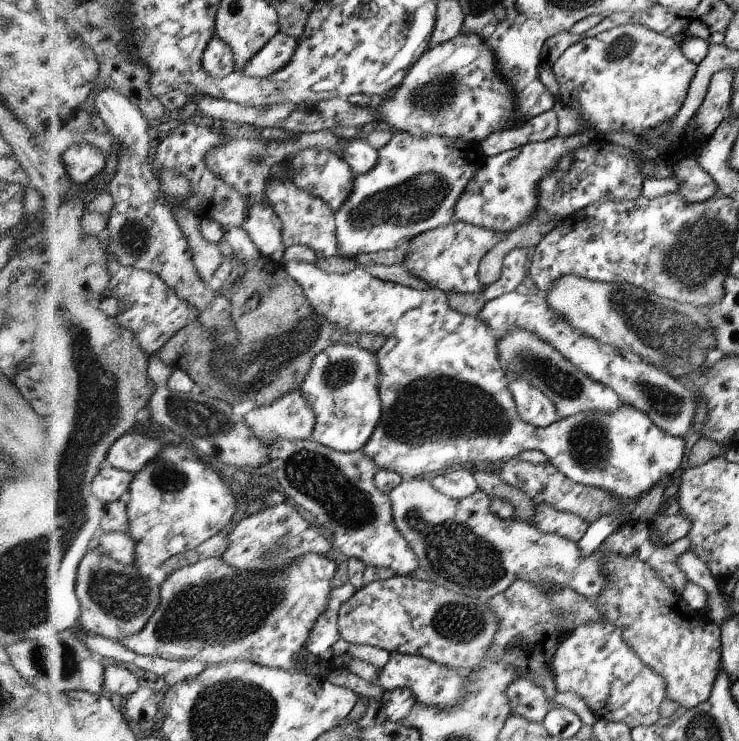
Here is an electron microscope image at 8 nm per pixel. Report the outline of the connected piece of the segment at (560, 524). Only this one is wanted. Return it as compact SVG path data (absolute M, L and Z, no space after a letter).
M537 504L536 516L531 523L544 534L554 533L573 539L583 537L589 528L587 519L571 512L556 510L556 507L550 504Z

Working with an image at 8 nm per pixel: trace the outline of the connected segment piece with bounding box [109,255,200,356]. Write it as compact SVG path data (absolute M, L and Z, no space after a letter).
M110 255L110 270L112 270L112 290L110 297L120 298L124 302L124 314L117 320L124 327L135 332L141 343L142 350L154 356L190 322L199 320L200 310L180 298L179 291L170 286L165 278L149 270L140 270L134 266L124 266L118 256Z

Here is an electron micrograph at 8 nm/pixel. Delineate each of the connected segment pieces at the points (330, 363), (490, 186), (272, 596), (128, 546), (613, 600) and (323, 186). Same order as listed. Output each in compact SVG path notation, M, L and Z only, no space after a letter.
M334 344L328 346L328 350L320 352L315 358L315 364L312 365L307 380L298 388L312 406L312 410L316 412L312 439L342 453L362 451L364 445L371 440L372 433L378 428L383 416L382 396L379 394L381 372L378 356L355 344Z
M582 131L566 138L556 136L544 142L529 142L514 150L487 157L455 205L454 221L502 232L510 232L532 223L539 213L543 182L556 174L564 157L578 150L580 146L588 146L588 142L592 142L594 138L596 136L592 132Z
M310 553L304 558L298 558L282 572L264 576L251 575L250 572L230 566L222 556L198 561L195 565L174 571L163 582L163 602L147 627L142 632L117 642L120 645L124 643L126 648L141 655L172 660L196 659L196 654L216 644L230 646L232 642L248 642L248 652L244 654L244 659L264 666L298 671L298 668L304 668L302 662L308 660L310 651L306 646L310 642L315 622L327 609L331 593L334 592L332 588L336 565L334 560L328 560L324 555Z
M103 532L97 534L93 548L101 547L110 554L112 558L120 562L134 565L136 562L136 540L131 533L125 532Z
M608 554L602 558L604 562L604 574L607 578L607 586L596 597L596 606L604 620L611 622L614 626L623 630L623 638L627 641L636 654L656 674L667 681L668 698L678 702L680 709L690 710L699 704L706 702L711 697L715 686L716 676L720 672L723 660L722 628L701 613L689 606L682 594L668 586L661 574L648 562L636 558L636 556L620 556L620 554Z
M308 147L303 151L299 151L292 158L292 176L296 186L308 190L312 195L324 199L324 202L330 204L332 210L337 211L342 208L344 202L352 194L355 188L355 171L351 169L351 165L333 150L317 149L316 147Z

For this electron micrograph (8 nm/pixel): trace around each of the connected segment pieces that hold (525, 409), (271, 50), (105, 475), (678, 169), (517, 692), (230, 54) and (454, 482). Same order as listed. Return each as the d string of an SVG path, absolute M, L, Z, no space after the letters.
M505 370L508 390L512 390L518 416L532 426L546 428L559 420L559 410L541 390L536 390L528 379Z
M281 30L260 54L256 54L256 58L252 58L252 62L248 62L244 74L256 78L271 77L292 62L298 48L299 40Z
M114 466L102 469L93 482L93 491L104 503L120 501L130 495L135 474Z
M688 156L688 158L676 162L673 167L673 175L680 182L678 194L682 194L692 204L701 203L710 197L717 196L719 187L715 179L706 170L700 168L695 156Z
M528 674L512 682L507 694L511 700L512 713L520 714L530 721L542 722L550 710L550 699Z
M218 36L214 37L211 45L208 46L203 56L203 63L214 78L226 78L238 67L234 48Z
M459 466L453 468L452 472L444 472L444 474L433 474L430 476L432 486L439 491L443 491L444 495L449 495L455 499L463 499L474 494L479 488L474 480L472 467Z

